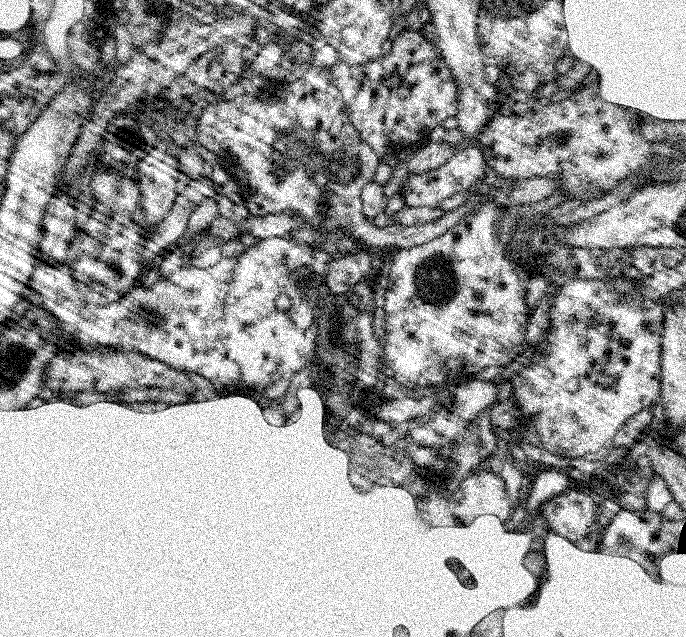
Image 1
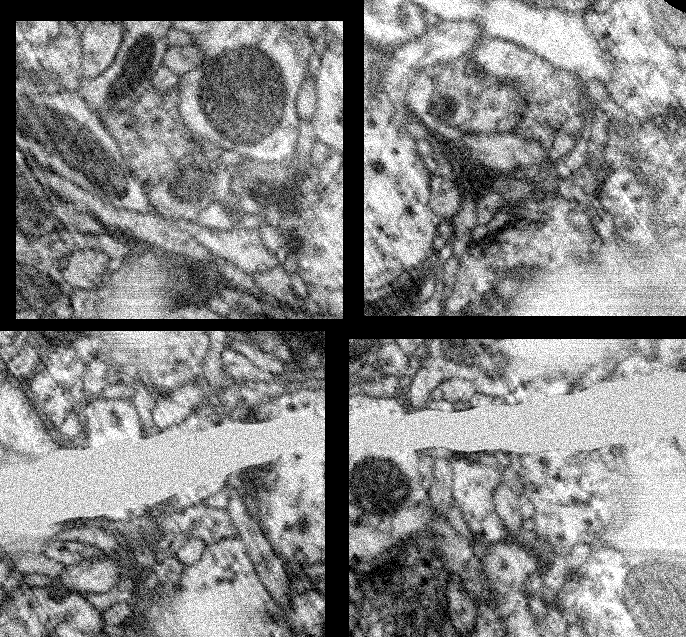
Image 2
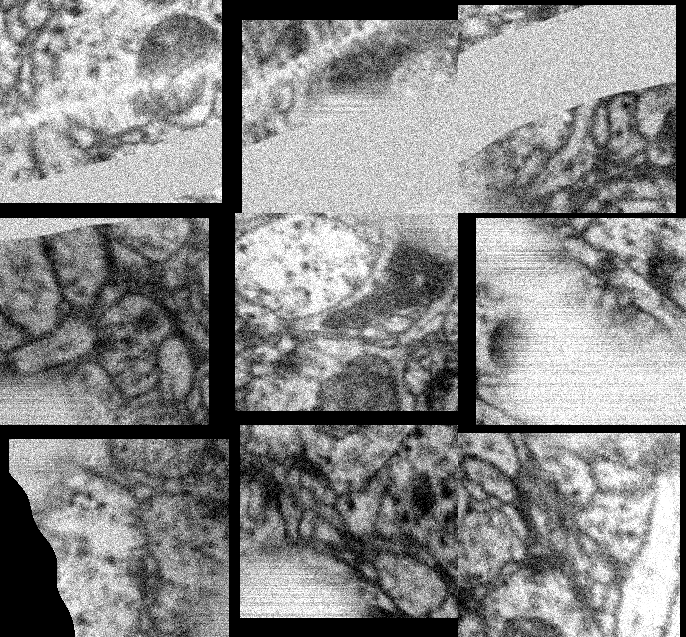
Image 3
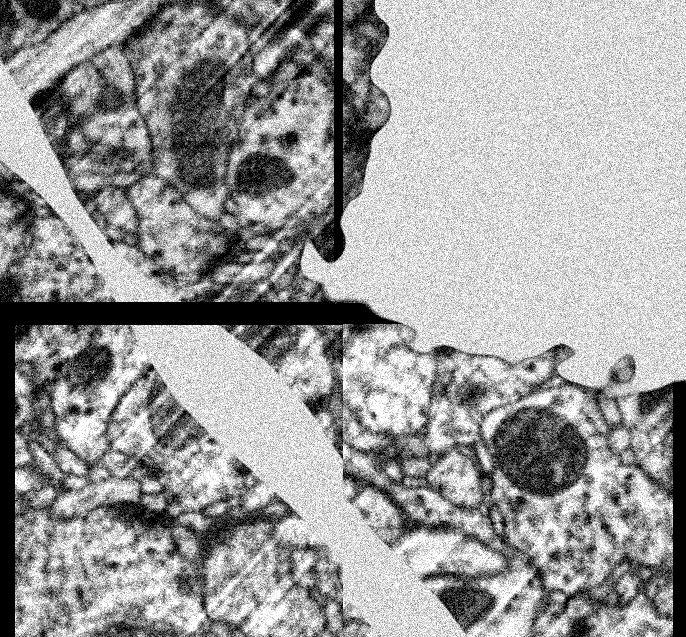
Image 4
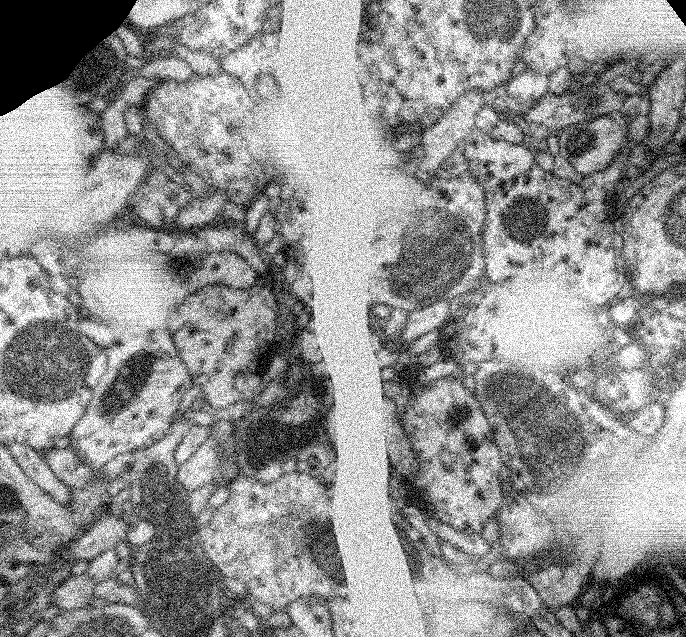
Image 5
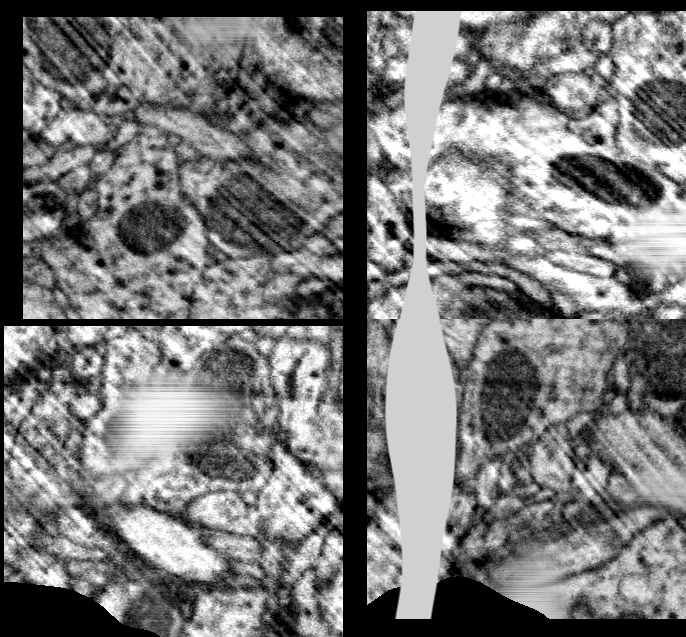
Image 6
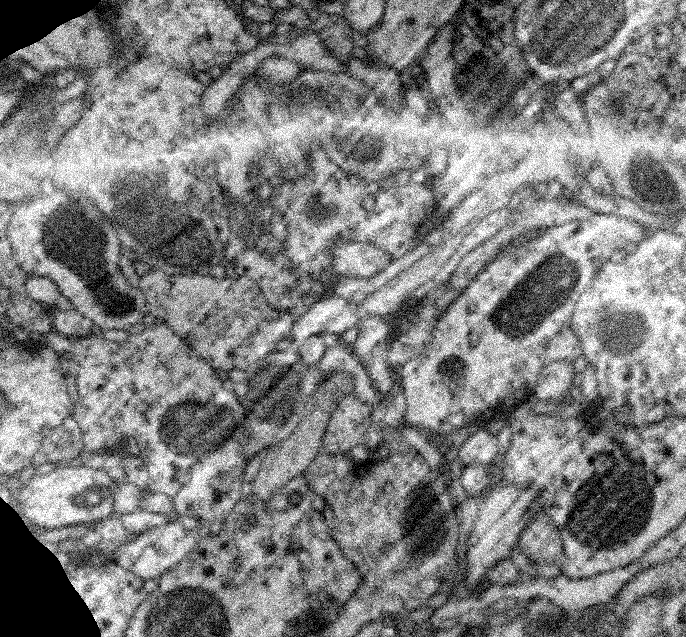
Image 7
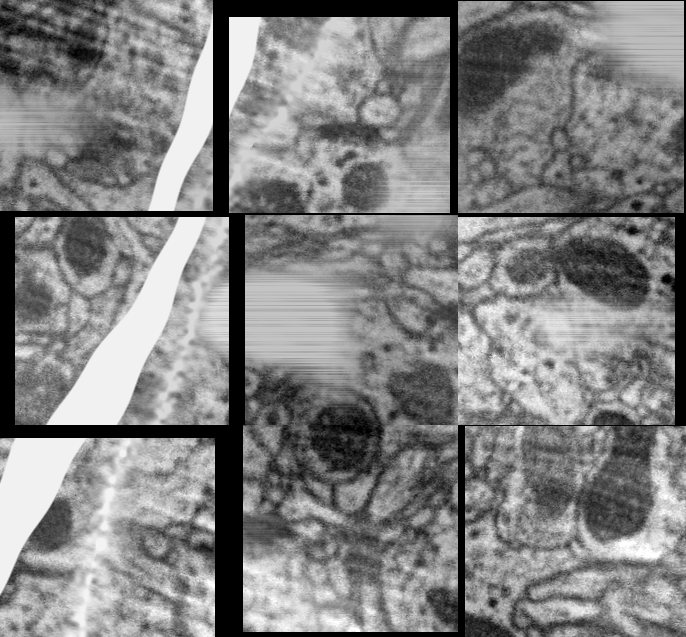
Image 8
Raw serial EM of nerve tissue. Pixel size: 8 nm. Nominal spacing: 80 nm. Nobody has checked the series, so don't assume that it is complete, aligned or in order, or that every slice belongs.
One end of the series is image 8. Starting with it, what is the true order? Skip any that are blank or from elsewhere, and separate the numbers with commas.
8, 7, 6, 5, 4, 3, 2, 1

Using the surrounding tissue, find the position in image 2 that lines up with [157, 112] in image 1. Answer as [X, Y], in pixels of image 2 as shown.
[590, 155]

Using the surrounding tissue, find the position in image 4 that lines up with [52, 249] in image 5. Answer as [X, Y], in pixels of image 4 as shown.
[480, 535]

